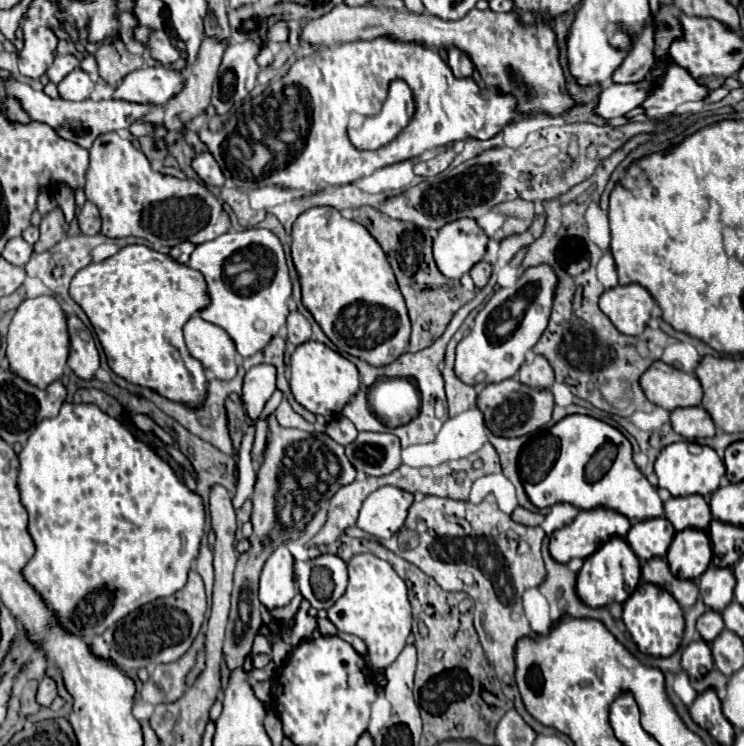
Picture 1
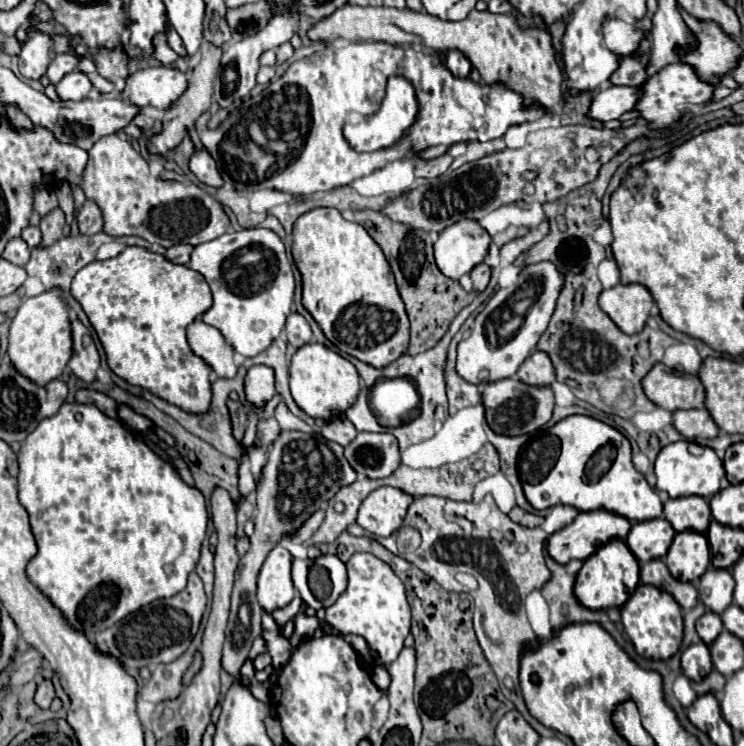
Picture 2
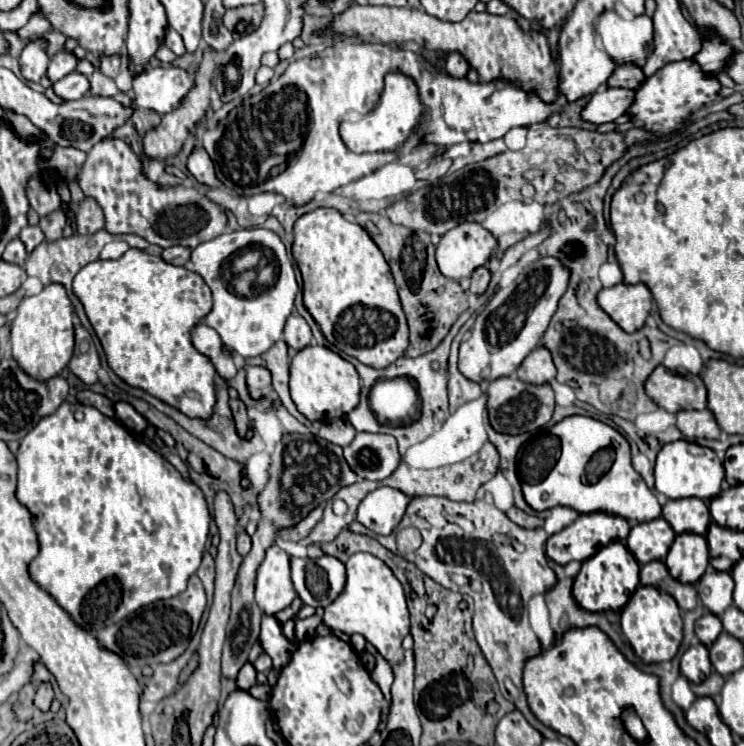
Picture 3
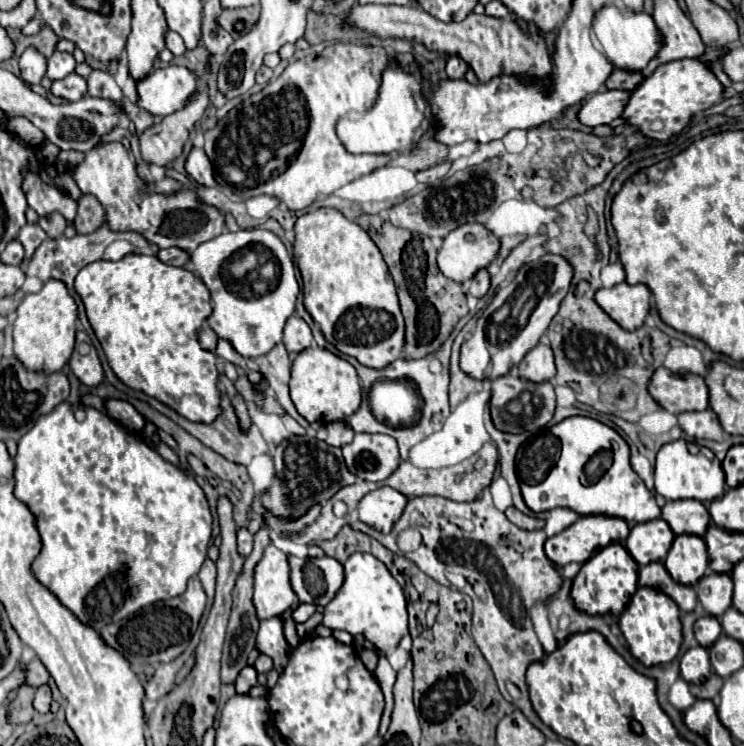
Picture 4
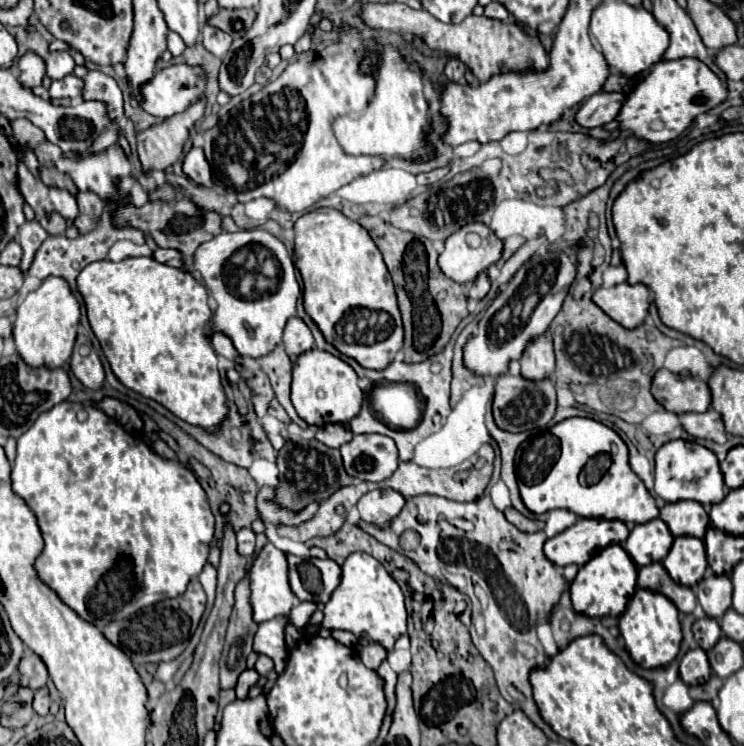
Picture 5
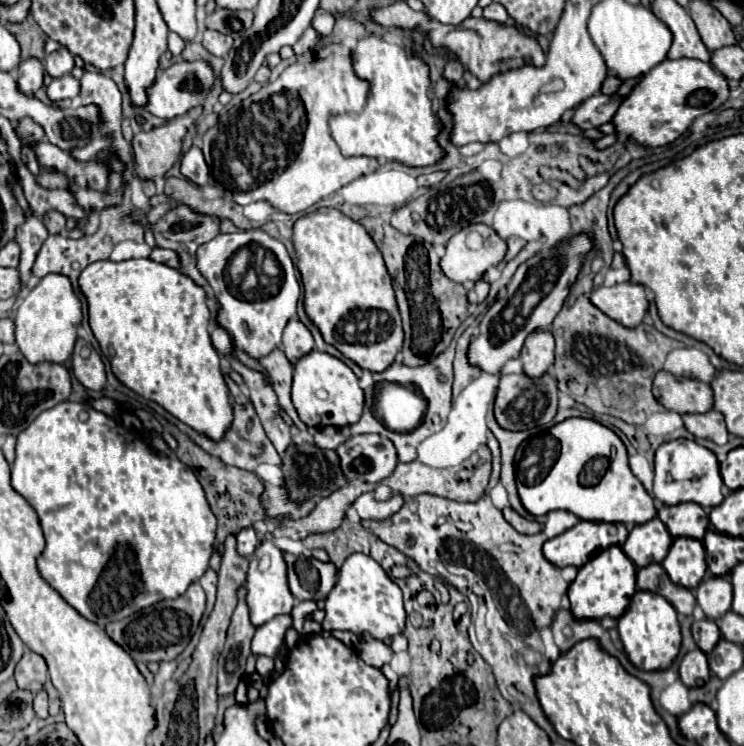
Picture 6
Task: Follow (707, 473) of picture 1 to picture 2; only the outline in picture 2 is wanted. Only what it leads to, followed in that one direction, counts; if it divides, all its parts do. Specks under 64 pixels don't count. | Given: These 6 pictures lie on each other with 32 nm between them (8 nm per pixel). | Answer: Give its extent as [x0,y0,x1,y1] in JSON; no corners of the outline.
[656,440,726,498]

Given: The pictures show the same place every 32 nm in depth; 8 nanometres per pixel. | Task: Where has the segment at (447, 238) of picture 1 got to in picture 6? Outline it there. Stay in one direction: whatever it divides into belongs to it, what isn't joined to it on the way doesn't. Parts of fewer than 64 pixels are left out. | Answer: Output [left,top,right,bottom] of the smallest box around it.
[440,224,506,284]

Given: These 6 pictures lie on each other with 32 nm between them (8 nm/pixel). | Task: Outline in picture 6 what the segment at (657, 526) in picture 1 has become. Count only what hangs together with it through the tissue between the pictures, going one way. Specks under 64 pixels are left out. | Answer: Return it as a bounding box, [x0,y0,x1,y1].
[622,518,672,568]

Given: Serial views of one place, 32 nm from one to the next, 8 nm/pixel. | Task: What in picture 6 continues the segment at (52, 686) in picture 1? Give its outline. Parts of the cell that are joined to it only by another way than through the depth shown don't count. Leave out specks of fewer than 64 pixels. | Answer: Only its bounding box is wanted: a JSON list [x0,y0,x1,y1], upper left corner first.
[34,692,48,718]

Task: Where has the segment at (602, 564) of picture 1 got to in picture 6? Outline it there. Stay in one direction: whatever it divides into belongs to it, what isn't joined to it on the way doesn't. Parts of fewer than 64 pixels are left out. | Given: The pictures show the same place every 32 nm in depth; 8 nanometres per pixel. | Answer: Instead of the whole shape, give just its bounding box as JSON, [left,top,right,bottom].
[568,546,636,620]

